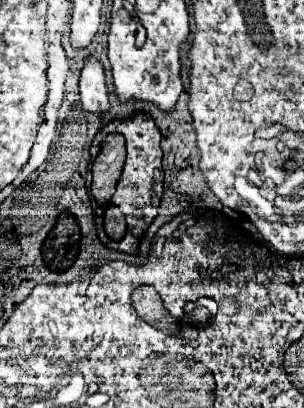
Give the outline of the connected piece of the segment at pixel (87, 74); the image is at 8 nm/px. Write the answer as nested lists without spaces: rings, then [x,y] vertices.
[[[89,57],[85,61],[85,67],[81,71],[81,81],[79,81],[79,95],[81,95],[83,109],[97,115],[99,119],[103,117],[103,113],[109,111],[105,73],[97,59]]]

